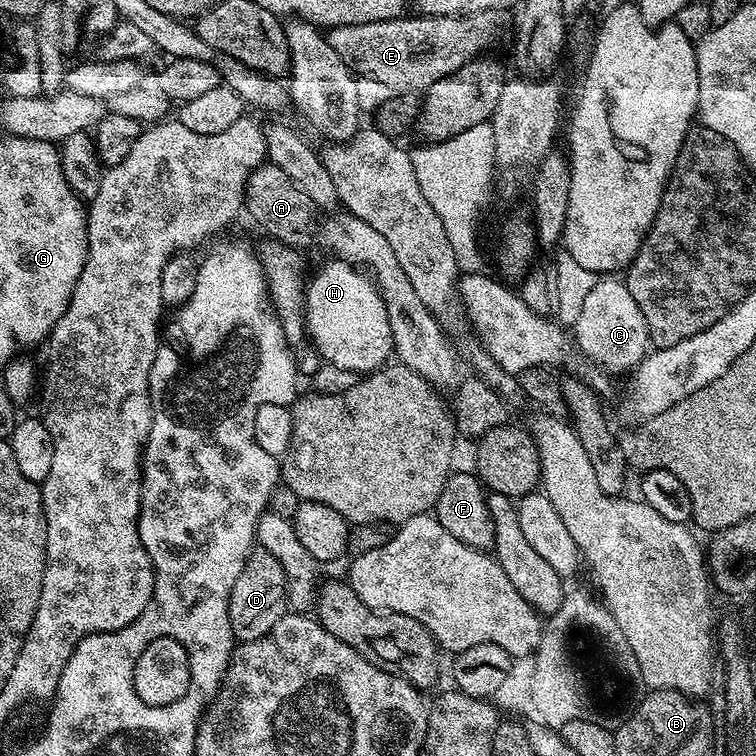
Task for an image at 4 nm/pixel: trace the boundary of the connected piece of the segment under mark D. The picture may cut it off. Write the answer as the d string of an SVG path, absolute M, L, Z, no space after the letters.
M259 546L253 547L242 566L242 574L238 574L238 582L230 590L230 626L232 635L237 641L262 638L289 611L288 579L282 570L282 562L270 554L270 550Z

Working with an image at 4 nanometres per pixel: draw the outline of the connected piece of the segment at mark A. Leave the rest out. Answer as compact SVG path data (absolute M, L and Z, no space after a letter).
M265 162L252 169L244 187L244 208L252 215L253 222L268 235L265 237L279 244L305 250L317 239L317 225L312 225L312 219L318 215L317 209L310 198L306 198L306 194L302 194L302 190L298 190L298 186L294 186L294 182L290 182L290 178L276 164Z

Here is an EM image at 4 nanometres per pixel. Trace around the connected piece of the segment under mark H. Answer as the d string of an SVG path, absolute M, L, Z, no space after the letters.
M335 258L327 262L305 287L307 335L325 363L357 374L376 371L394 352L381 294L375 281L359 267Z

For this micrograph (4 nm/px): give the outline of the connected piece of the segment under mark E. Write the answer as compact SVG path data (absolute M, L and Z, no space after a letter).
M479 12L469 16L407 16L329 28L326 35L338 58L342 58L357 77L372 78L392 93L420 94L434 86L438 78L454 74L454 70L466 62L487 53L484 51L500 32L502 18L500 12Z

